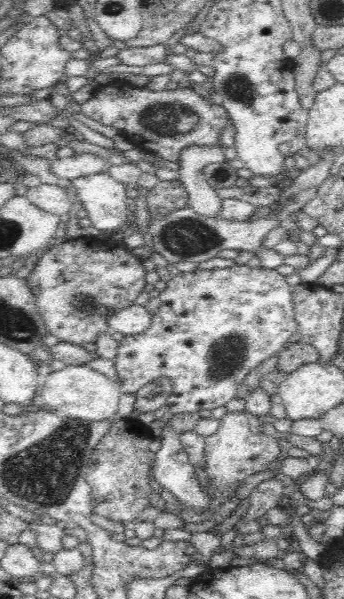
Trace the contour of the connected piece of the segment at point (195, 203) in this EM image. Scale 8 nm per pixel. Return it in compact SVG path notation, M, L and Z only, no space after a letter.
M189 146L180 153L180 180L188 191L191 211L209 219L219 219L224 199L206 180L203 168L211 163L227 162L223 148L217 146Z

